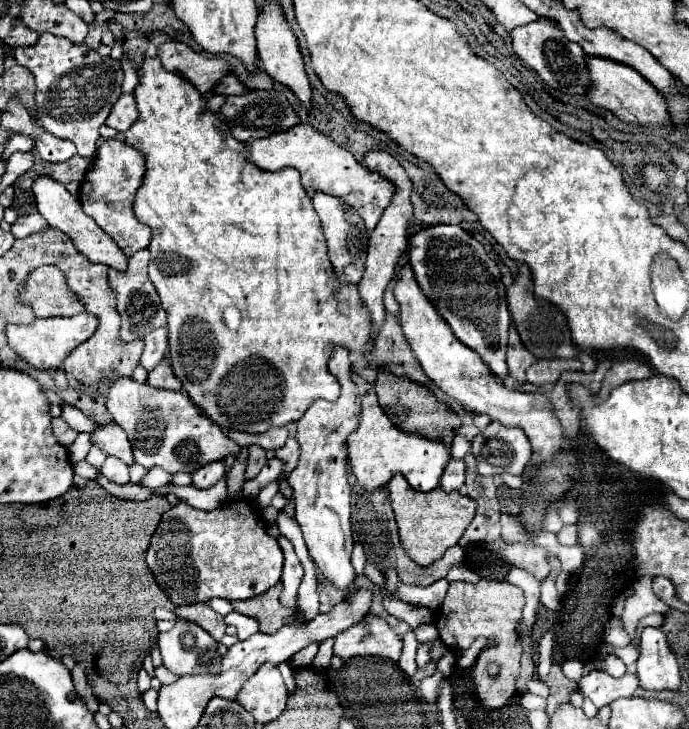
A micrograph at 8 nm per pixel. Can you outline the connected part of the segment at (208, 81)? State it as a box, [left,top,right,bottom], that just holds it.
[157,42,229,94]

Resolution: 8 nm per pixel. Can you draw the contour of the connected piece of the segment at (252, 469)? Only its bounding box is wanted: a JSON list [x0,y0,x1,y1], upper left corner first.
[245,446,267,480]

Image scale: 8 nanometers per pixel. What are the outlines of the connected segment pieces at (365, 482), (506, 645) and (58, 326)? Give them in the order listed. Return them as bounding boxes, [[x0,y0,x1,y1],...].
[[347,374,451,492],[437,579,525,710],[7,314,97,370]]

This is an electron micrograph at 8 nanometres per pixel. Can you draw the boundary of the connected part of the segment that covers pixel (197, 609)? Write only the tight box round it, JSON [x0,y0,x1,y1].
[175,604,225,640]

